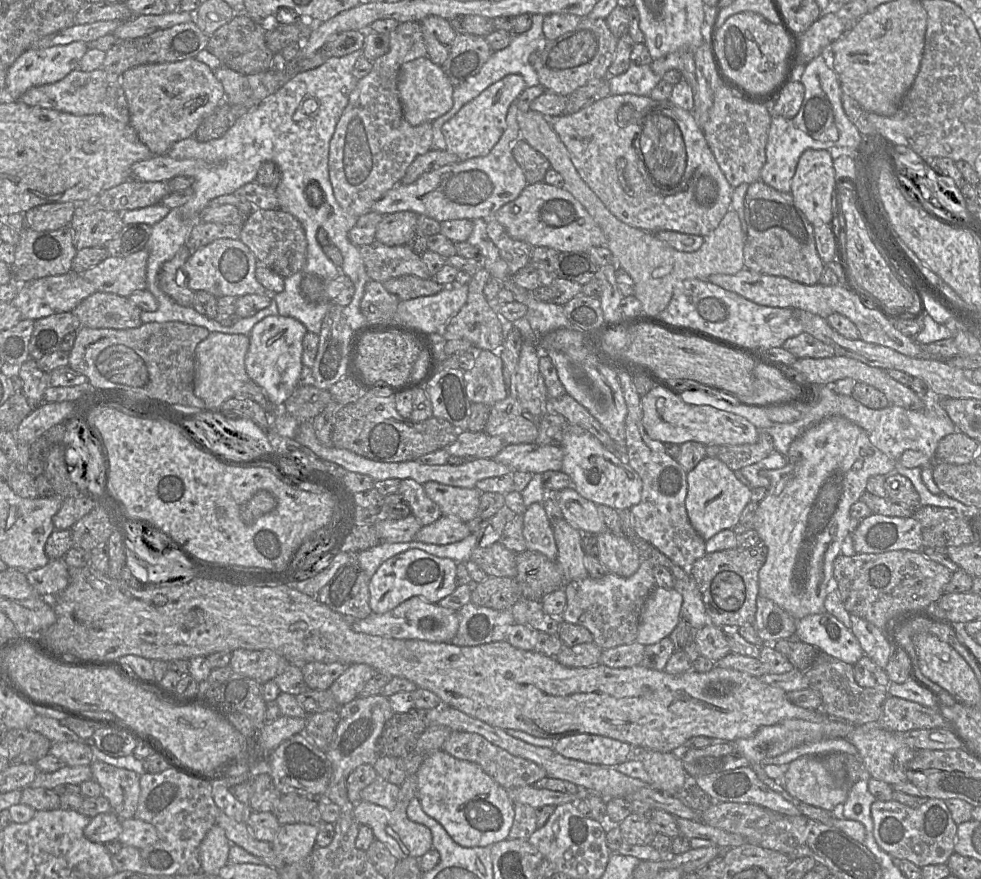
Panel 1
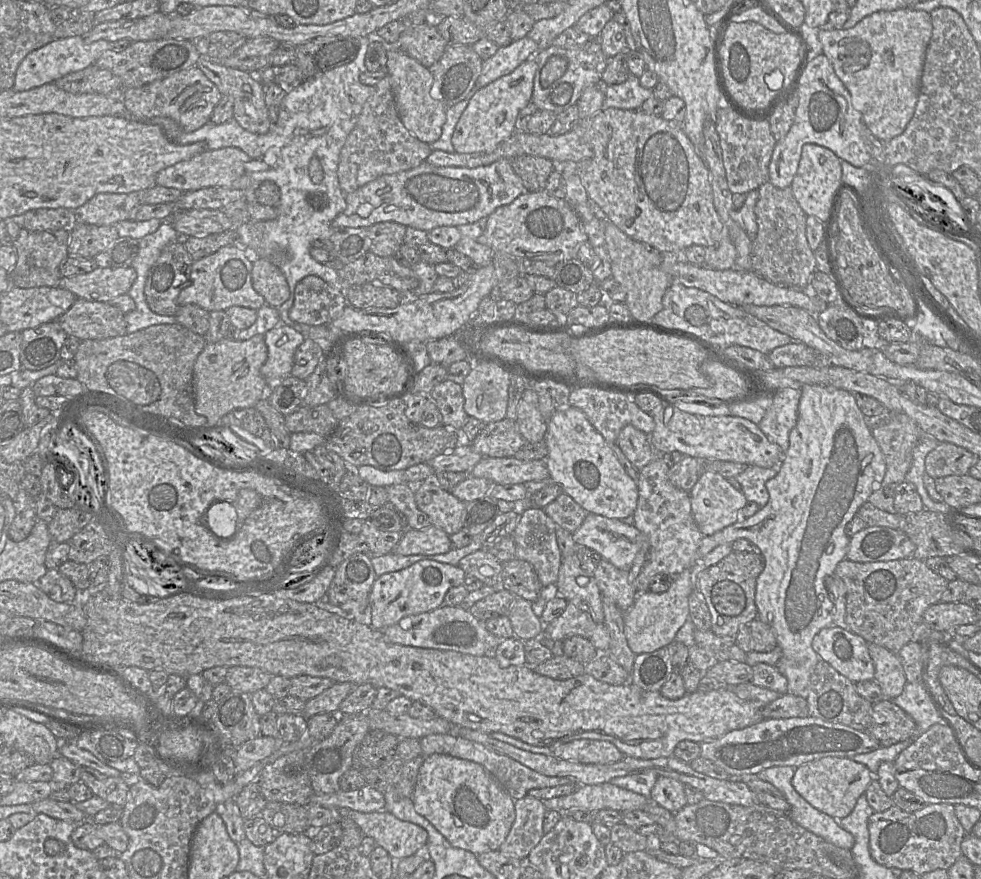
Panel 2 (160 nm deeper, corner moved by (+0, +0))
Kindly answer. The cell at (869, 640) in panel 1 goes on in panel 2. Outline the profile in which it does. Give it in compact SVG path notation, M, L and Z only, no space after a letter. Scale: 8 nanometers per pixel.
M868 644L868 651L875 666L874 680L885 698L892 700L899 696L907 680L898 655L876 644Z

